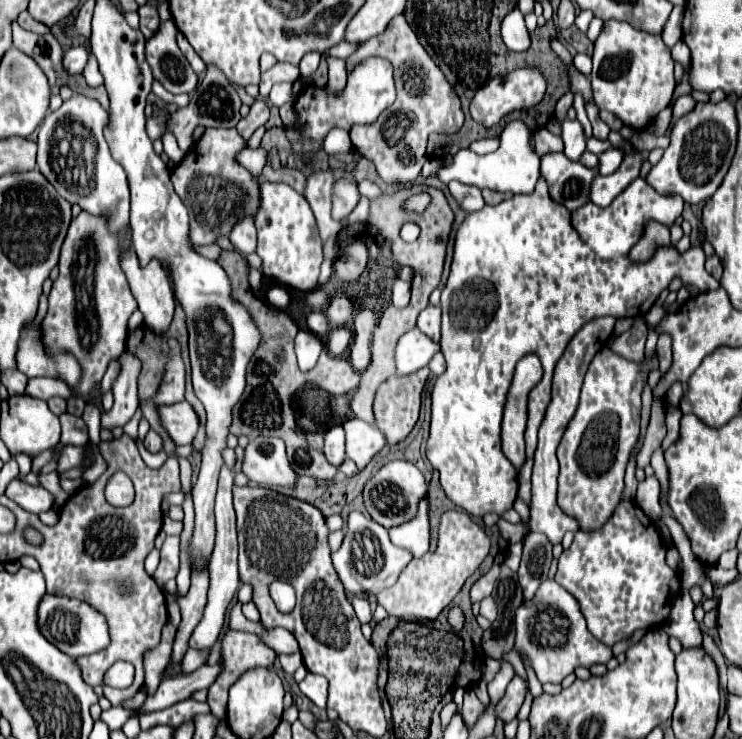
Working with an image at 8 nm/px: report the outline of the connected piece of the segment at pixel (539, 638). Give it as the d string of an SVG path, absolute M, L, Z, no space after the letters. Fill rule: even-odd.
M546 580L540 584L532 600L524 600L514 616L516 642L514 650L524 654L540 684L552 682L560 684L578 666L590 668L592 664L606 664L612 658L608 646L598 642L586 628L582 612L578 612L578 602L566 592L558 582Z

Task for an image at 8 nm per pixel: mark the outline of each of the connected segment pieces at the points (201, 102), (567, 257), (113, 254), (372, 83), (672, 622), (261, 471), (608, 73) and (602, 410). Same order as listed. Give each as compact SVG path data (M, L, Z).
M208 66L206 68L206 74L202 78L202 82L196 86L196 90L190 94L190 104L186 108L180 108L178 112L174 112L170 116L170 122L168 122L168 130L172 132L174 128L174 136L178 138L178 144L180 148L188 150L194 142L192 142L192 132L194 128L200 124L200 126L214 126L214 128L232 128L238 124L240 120L240 98L236 94L236 90L228 84L226 76L216 68L216 66Z
M542 178L538 180L536 190L524 196L524 200L522 194L514 194L496 206L484 206L480 212L466 216L456 232L452 268L440 300L440 350L446 358L446 370L432 386L432 420L430 438L426 442L426 458L440 472L440 484L446 496L472 516L484 516L488 512L502 514L510 510L518 496L518 472L502 454L500 422L516 362L528 352L536 352L544 368L540 382L544 386L550 384L552 390L554 366L566 350L570 338L586 322L600 316L644 316L660 292L666 290L676 276L682 284L690 284L700 292L720 286L720 282L704 270L702 248L690 248L684 254L676 248L658 248L648 262L630 262L628 256L616 260L596 260L596 254L572 228L570 212L550 200Z
M80 212L80 216L72 220L72 224L68 228L68 236L62 244L60 274L52 284L48 300L50 300L48 314L42 320L44 344L46 344L48 352L72 352L80 360L84 374L82 374L80 384L72 390L86 394L102 380L108 362L124 352L128 318L138 308L136 300L130 292L128 280L120 268L120 240L110 236L110 232L106 228L106 220L98 220L98 216L90 216L88 212Z
M368 58L360 62L354 72L348 76L348 84L340 94L332 94L326 88L306 88L302 96L296 100L296 114L298 114L298 126L296 130L304 132L308 138L322 142L330 128L346 128L350 130L354 124L372 124L390 104L396 100L396 88L394 88L394 76L392 76L392 64L386 58Z
M686 588L681 589L672 604L670 620L666 622L666 632L682 642L684 648L702 646L702 632L694 618L695 604Z
M256 436L250 438L244 448L242 472L254 484L278 484L278 486L296 486L296 474L288 466L284 442L280 438Z
M606 22L602 36L594 42L592 92L598 108L610 110L624 126L648 128L674 94L674 62L670 48L664 48L661 35L636 30L626 22Z
M602 348L586 372L578 410L568 422L558 446L558 506L568 516L574 516L582 530L600 528L620 502L624 490L624 470L640 432L640 396L648 374L656 368L656 352L650 360L644 358L638 364Z

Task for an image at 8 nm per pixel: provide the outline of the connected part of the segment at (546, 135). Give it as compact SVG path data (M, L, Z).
M540 128L534 132L534 150L538 156L544 156L548 152L562 152L562 138L550 134L546 128Z

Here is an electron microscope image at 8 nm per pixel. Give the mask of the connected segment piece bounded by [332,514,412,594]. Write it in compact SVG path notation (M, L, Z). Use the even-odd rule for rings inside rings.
M356 514L354 520L348 522L348 532L346 532L346 538L344 538L340 550L332 554L334 568L340 576L346 592L350 592L350 594L378 594L378 592L382 592L384 588L394 584L394 580L398 578L398 572L402 572L404 564L408 564L412 560L412 554L408 550L394 546L390 542L390 538L386 540L382 536L378 540L378 558L376 558L376 548L374 548L376 538L370 534L372 532L368 532L364 526L364 516ZM364 534L366 534L366 538L364 538Z

